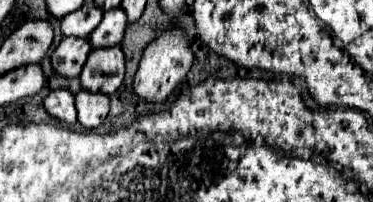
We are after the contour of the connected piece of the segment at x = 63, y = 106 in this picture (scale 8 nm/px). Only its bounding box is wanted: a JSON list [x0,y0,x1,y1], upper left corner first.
[43,88,77,124]

